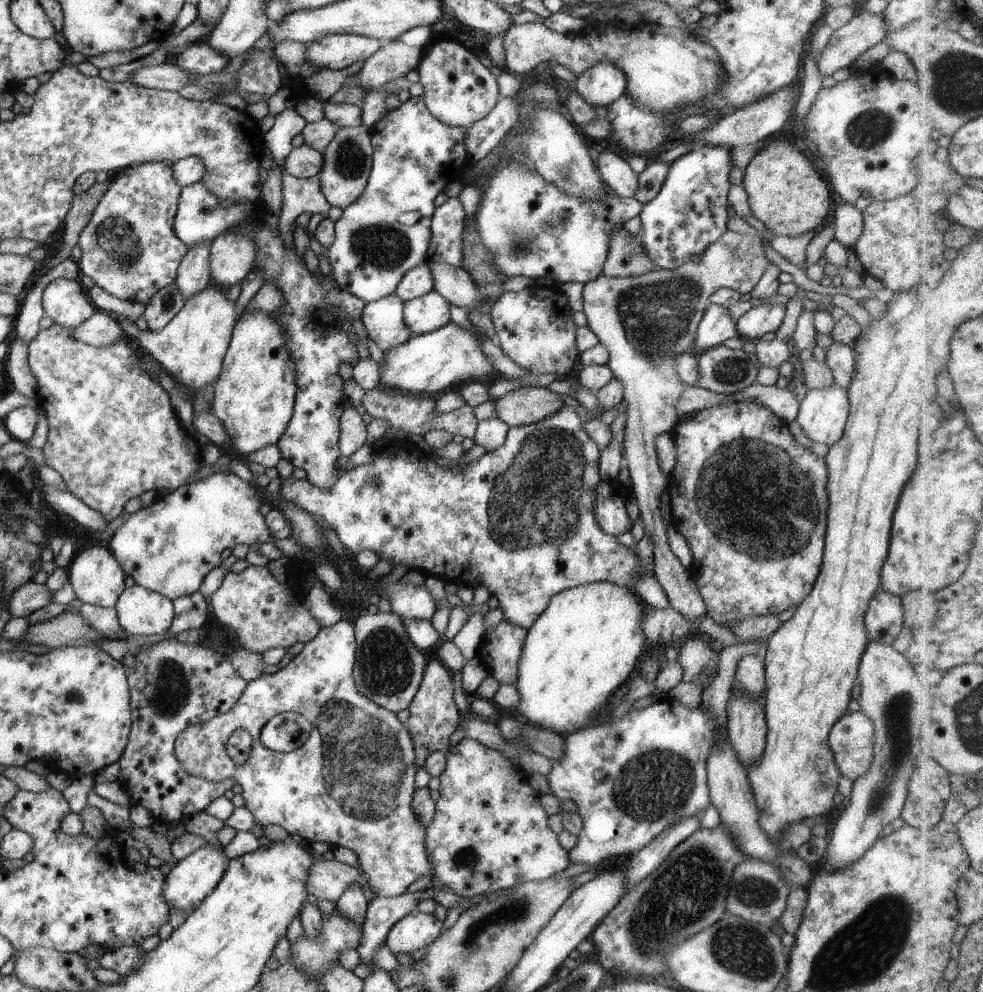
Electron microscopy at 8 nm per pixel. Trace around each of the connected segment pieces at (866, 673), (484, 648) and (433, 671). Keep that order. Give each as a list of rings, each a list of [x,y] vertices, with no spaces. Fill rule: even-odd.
[[[869,641],[861,656],[856,679],[860,687],[858,699],[860,712],[871,720],[874,727],[873,758],[871,758],[869,768],[865,770],[865,774],[853,780],[849,803],[844,806],[843,812],[836,819],[829,842],[825,846],[825,853],[817,867],[817,869],[823,868],[833,874],[847,868],[847,864],[851,864],[863,856],[863,852],[867,852],[867,848],[871,848],[885,825],[898,823],[898,817],[907,796],[907,786],[912,780],[914,772],[920,768],[920,764],[925,764],[921,757],[923,736],[919,732],[922,732],[925,726],[933,727],[934,725],[933,705],[936,676],[922,674],[913,668],[890,645],[885,646],[885,644]]]
[[[502,618],[493,628],[483,630],[477,660],[499,685],[515,685],[517,658],[521,654],[526,629]]]
[[[434,657],[427,661],[418,690],[407,708],[409,718],[405,730],[407,730],[407,734],[411,738],[411,746],[413,746],[415,770],[423,765],[425,758],[431,752],[438,751],[446,754],[449,751],[449,736],[455,731],[455,724],[460,716],[455,702],[453,702],[451,673],[445,670],[445,666],[437,658]]]

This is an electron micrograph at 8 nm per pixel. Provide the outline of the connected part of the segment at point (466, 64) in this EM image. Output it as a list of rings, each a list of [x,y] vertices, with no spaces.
[[[437,33],[423,51],[419,66],[416,68],[419,74],[418,84],[422,88],[422,98],[429,113],[443,125],[451,127],[469,128],[474,122],[489,114],[489,111],[498,102],[500,95],[496,79],[490,70],[485,68],[478,58],[457,44],[452,38]]]

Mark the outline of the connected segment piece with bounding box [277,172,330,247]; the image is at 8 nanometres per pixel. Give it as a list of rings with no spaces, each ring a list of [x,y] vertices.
[[[282,172],[280,182],[281,210],[279,210],[277,228],[283,244],[291,247],[293,242],[292,225],[295,219],[304,212],[327,217],[330,206],[321,194],[317,175],[299,179]]]

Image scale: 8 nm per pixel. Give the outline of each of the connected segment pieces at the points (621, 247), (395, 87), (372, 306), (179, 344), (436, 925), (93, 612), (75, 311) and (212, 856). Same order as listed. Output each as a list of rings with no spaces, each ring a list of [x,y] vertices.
[[[622,226],[615,228],[609,238],[609,252],[605,258],[601,275],[605,277],[639,276],[654,270],[653,262],[643,252],[640,234],[629,236]]]
[[[399,76],[391,82],[386,82],[383,86],[373,88],[371,92],[365,94],[363,98],[363,106],[361,106],[361,121],[365,128],[371,130],[373,126],[381,120],[381,116],[385,114],[385,98],[391,94],[397,95],[400,90],[408,89],[409,83],[405,79],[406,76]]]
[[[394,293],[367,302],[361,313],[361,323],[369,339],[383,353],[413,336],[403,321],[403,301]]]
[[[210,284],[201,292],[184,300],[179,312],[157,332],[141,331],[135,323],[127,322],[117,312],[103,312],[118,322],[124,335],[130,338],[136,347],[150,354],[164,373],[179,387],[189,390],[192,395],[215,384],[215,380],[219,378],[223,356],[230,342],[236,316],[234,303],[227,300],[225,291],[218,289],[217,286]]]
[[[413,908],[391,926],[384,944],[393,955],[406,955],[413,950],[420,952],[439,936],[442,923],[432,913],[418,912]]]
[[[82,603],[77,612],[79,612],[81,620],[85,620],[89,624],[89,628],[91,630],[97,630],[103,638],[121,640],[128,634],[119,626],[117,614],[113,607],[103,608]]]
[[[53,278],[42,291],[41,306],[53,324],[63,329],[77,328],[97,311],[78,278]]]
[[[216,840],[209,844],[203,844],[199,846],[197,850],[193,850],[182,861],[177,861],[173,868],[169,870],[169,874],[164,877],[162,885],[161,896],[165,900],[165,905],[168,908],[176,908],[189,913],[203,898],[206,898],[215,889],[215,886],[219,883],[219,880],[223,877],[227,864],[227,856],[223,854],[223,847],[220,846]]]

